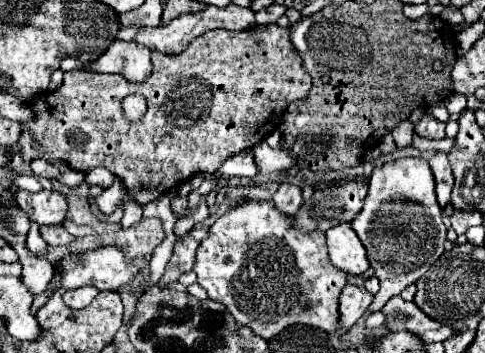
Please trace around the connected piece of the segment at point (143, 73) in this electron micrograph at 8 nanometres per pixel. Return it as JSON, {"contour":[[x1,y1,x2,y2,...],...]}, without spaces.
{"contour":[[115,39,111,47,91,63,83,63,73,57,65,57,61,61,61,71,71,69,89,69,97,73,119,73,129,81,141,83,151,73,151,51,137,41,121,41]]}

